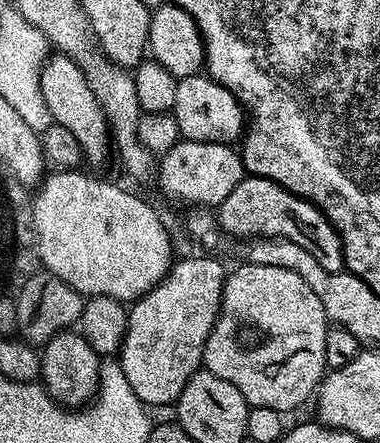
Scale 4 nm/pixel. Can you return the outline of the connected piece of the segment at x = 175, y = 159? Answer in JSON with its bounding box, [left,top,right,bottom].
[158,139,245,209]

